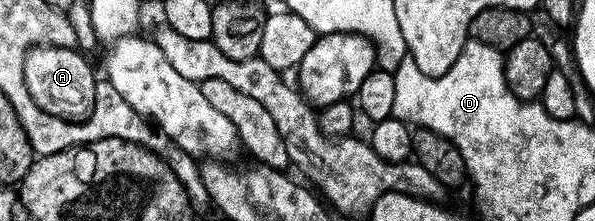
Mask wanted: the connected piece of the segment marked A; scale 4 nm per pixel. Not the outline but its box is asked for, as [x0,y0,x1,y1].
[25,48,98,121]

